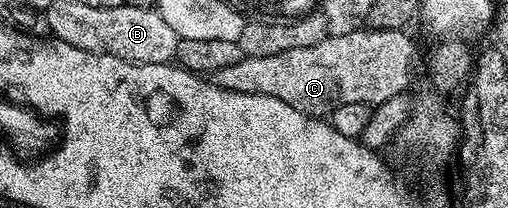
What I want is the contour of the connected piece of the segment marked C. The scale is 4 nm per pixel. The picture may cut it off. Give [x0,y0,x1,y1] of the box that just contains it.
[212,27,418,117]

